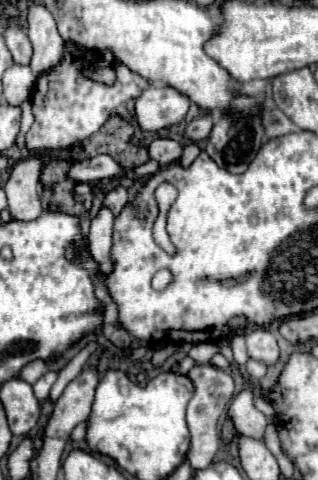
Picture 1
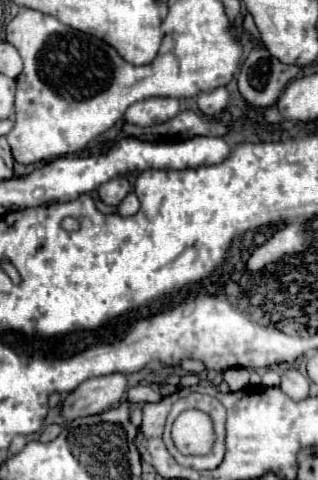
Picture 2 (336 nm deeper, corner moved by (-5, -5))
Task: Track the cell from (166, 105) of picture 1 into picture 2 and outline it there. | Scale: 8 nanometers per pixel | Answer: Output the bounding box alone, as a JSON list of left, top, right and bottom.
[125,97,179,127]

